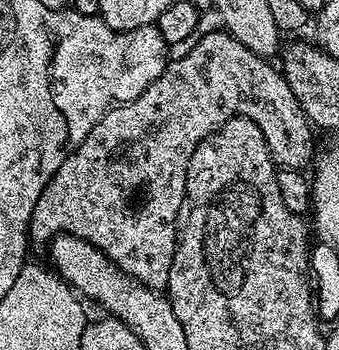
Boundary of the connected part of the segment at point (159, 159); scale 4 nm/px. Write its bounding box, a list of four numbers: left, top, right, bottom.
[30,30,316,292]

